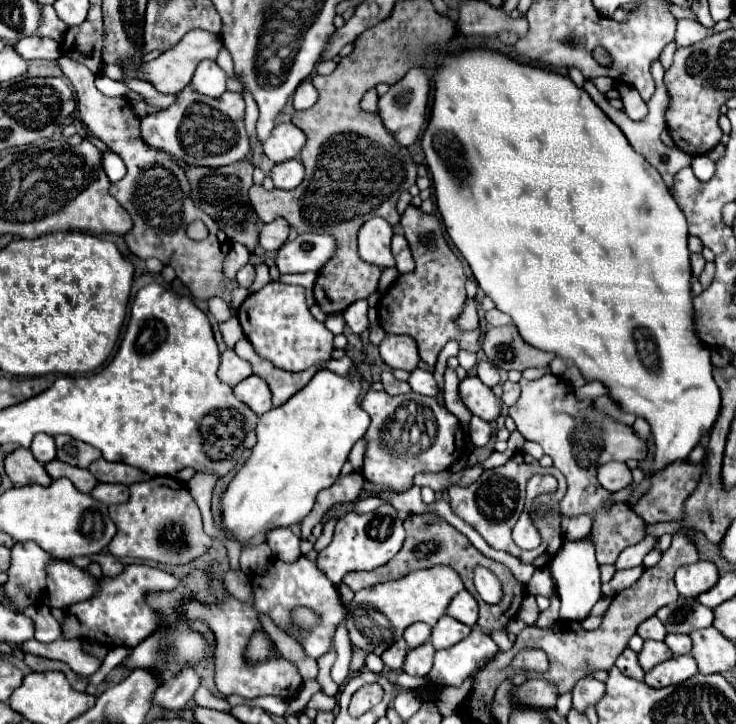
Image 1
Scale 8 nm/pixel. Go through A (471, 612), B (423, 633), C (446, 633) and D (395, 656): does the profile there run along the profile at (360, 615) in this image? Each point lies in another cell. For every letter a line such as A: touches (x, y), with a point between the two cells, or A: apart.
A: touches (452, 599)
B: touches (414, 623)
C: touches (439, 619)
D: touches (390, 645)

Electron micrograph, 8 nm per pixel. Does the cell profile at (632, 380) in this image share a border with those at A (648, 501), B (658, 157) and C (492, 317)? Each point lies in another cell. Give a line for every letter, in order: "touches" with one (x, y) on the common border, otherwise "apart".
A: touches (657, 472)
B: touches (627, 139)
C: touches (505, 313)

